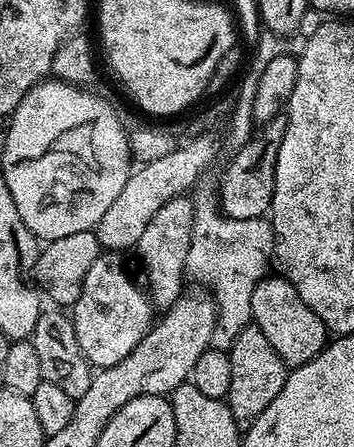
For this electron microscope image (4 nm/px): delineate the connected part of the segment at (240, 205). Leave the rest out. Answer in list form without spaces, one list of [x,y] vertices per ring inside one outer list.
[[[278,114],[271,117],[261,126],[260,134],[256,133],[242,147],[234,151],[235,155],[228,164],[217,187],[219,206],[224,215],[231,219],[249,220],[264,217],[273,204],[273,191],[275,190],[275,162],[279,158],[279,142],[283,142],[283,134],[287,130],[284,115]]]

